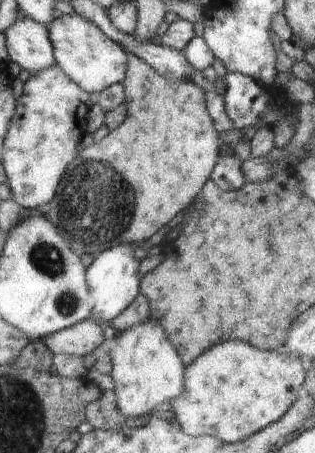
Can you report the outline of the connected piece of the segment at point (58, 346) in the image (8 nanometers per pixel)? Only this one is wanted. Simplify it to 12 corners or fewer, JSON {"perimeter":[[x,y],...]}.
{"perimeter":[[88,319],[61,329],[42,343],[54,353],[94,352],[103,327]]}

